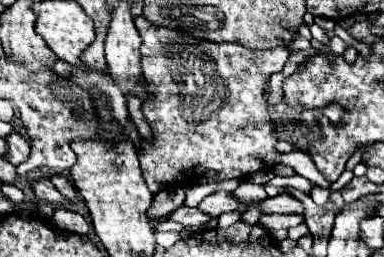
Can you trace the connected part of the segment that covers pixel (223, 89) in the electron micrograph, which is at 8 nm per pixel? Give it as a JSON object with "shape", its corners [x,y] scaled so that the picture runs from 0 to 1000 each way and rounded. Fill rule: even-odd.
{"shape":[[[354,62],[349,93],[370,140],[365,249],[375,304],[385,319],[385,350],[396,366],[370,405],[375,467],[396,498],[396,545],[365,537],[354,599],[365,623],[380,724],[396,755],[474,708],[484,685],[526,685],[542,661],[563,661],[568,700],[599,700],[599,693],[633,700],[635,685],[651,685],[667,661],[688,654],[688,665],[695,665],[719,638],[760,650],[773,677],[839,732],[859,724],[799,595],[766,584],[740,599],[714,584],[719,537],[708,521],[708,467],[693,428],[688,342],[698,304],[740,265],[750,233],[750,187],[651,195],[635,187],[630,171],[510,156],[474,117],[464,125],[453,109],[406,101],[380,62]]]}

